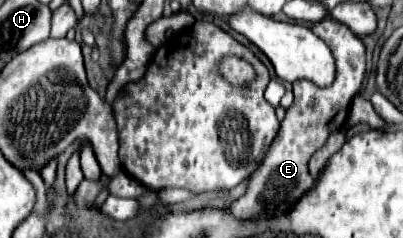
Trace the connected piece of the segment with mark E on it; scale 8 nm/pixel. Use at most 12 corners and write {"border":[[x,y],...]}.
{"border":[[333,18],[313,24],[335,82],[293,82],[295,100],[247,192],[241,222],[287,216],[315,188],[309,160],[345,126],[365,44]]}

